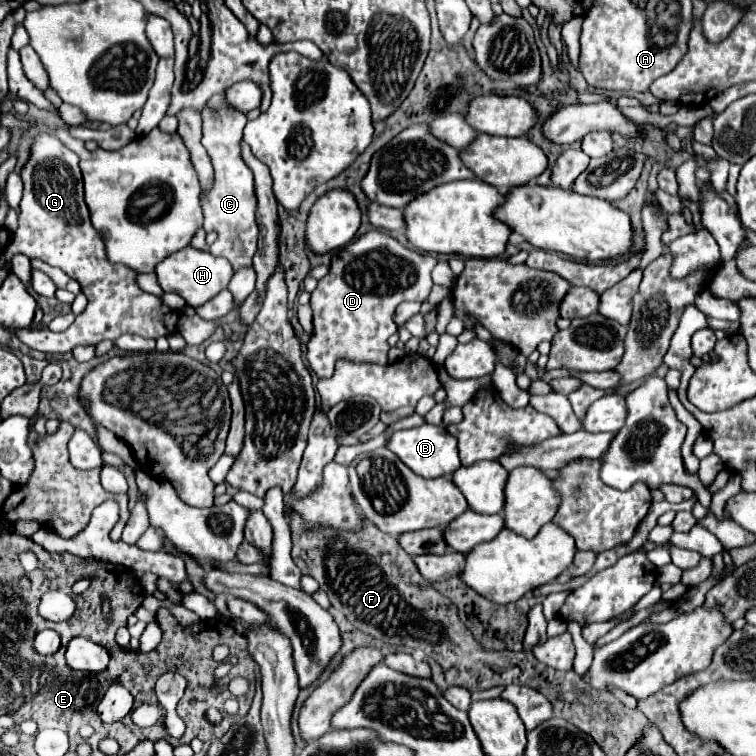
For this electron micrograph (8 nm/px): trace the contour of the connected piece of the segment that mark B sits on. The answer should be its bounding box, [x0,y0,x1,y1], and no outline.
[388,425,460,479]

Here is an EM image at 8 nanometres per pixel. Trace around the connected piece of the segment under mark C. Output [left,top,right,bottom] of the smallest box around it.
[200,93,256,269]

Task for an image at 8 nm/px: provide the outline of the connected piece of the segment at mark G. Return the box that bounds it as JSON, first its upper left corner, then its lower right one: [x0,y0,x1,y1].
[4,131,178,355]

